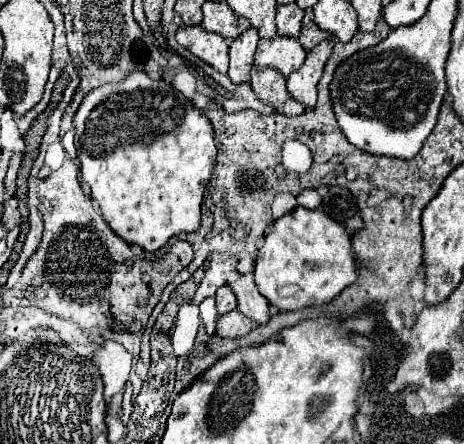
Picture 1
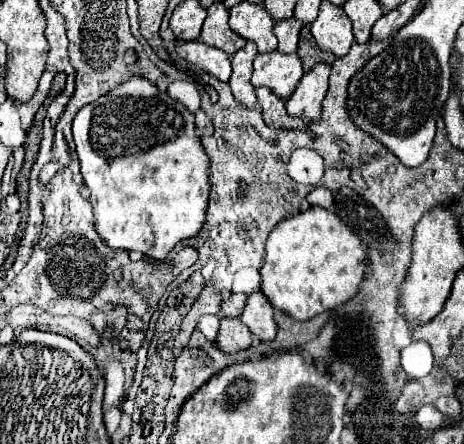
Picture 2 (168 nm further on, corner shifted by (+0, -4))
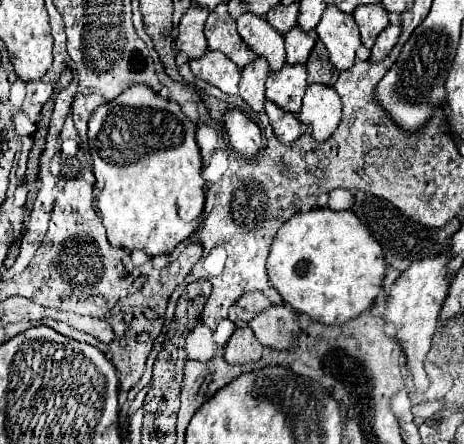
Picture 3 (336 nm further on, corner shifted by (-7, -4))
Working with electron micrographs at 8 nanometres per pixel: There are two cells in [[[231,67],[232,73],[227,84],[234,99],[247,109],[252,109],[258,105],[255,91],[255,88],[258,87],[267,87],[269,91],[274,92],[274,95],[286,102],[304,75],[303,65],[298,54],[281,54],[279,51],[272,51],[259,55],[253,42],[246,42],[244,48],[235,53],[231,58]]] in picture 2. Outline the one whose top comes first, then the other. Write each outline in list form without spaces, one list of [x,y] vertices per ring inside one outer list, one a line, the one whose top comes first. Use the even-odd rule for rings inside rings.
[[[246,42],[244,48],[238,50],[231,58],[232,73],[227,84],[234,99],[247,109],[252,109],[258,105],[257,94],[251,82],[256,55],[256,45],[253,42]]]
[[[279,51],[259,55],[253,62],[251,77],[254,88],[267,87],[284,102],[290,98],[304,75],[298,54],[281,54]]]

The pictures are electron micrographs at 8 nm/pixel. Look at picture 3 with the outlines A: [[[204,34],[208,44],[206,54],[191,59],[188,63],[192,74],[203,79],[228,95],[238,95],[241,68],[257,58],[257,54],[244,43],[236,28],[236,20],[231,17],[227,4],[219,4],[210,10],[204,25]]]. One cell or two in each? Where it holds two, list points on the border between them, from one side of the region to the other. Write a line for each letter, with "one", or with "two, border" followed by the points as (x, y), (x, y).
A: two, border (208, 50), (220, 50), (240, 68)

